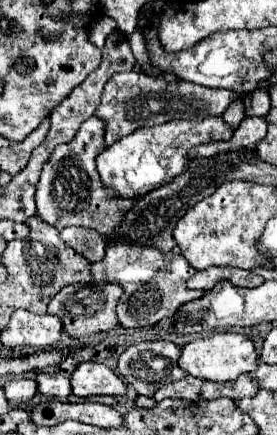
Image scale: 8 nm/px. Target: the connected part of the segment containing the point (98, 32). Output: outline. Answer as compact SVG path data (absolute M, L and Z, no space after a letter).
M102 16L96 24L94 24L94 28L92 28L92 32L90 32L90 40L94 42L94 44L98 44L98 46L104 46L104 40L110 36L110 32L114 32L116 30L116 26L114 26L114 22L112 22L112 18L110 16Z

